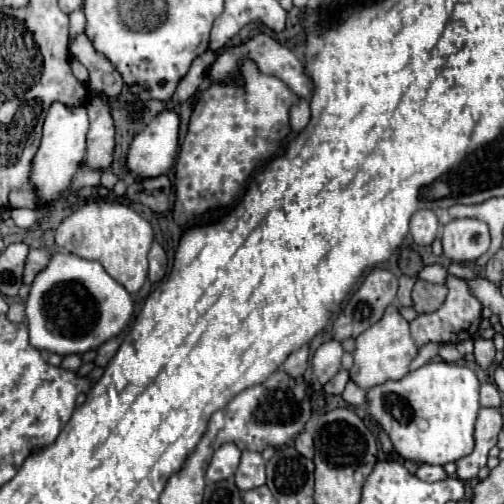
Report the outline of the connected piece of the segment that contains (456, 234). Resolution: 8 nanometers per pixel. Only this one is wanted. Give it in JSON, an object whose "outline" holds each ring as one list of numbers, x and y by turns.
{"outline":[[453,219,443,227,443,255,453,263,473,263,489,249,489,227,479,219]]}

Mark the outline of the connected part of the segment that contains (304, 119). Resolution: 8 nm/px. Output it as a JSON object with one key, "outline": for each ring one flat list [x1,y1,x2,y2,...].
{"outline":[[301,99,293,109,291,109,291,129,293,133,299,133,307,127,311,119,311,109,309,109,309,101]]}

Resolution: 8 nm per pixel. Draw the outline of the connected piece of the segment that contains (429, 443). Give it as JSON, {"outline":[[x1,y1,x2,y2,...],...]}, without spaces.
{"outline":[[431,361,399,381,367,391,371,417,391,437,395,451,409,461,445,465,469,455,475,447,475,419,479,405,479,379,467,365]]}

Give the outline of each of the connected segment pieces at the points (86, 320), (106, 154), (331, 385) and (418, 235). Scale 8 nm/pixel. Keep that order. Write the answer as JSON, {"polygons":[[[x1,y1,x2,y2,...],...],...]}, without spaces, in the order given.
{"polygons":[[[55,251,51,263,31,283,25,313,33,347,69,355,95,349,119,335,133,318,134,303,127,289,117,283,101,263]],[[93,97,87,103,89,113,89,135,87,135,87,163,93,169,109,167,113,161,113,147,115,147,115,129,113,119,109,115,109,107,99,99]],[[341,369,341,371,323,387,325,395,341,395,343,389,345,389,345,385,347,385,347,381,349,381,349,371,347,371,347,369]],[[421,209,411,217,411,235,417,245,431,245,439,233,439,219,431,209]]]}

